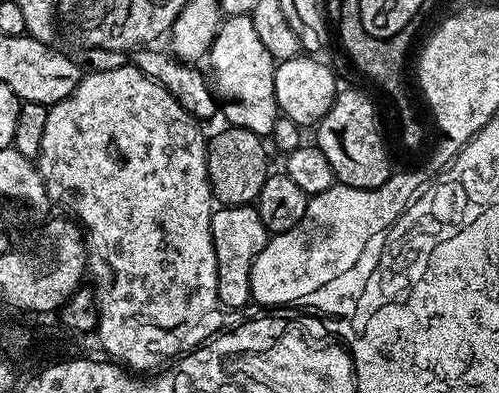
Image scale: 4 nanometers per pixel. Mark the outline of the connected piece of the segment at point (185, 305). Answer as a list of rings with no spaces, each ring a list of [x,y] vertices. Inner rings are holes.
[[[127,64],[127,65],[125,65],[125,66],[123,66],[123,67],[119,67],[119,69],[118,69],[118,70],[99,70],[99,71],[97,71],[97,72],[94,72],[94,71],[89,71],[89,72],[86,72],[86,73],[85,73],[85,74],[84,74],[84,77],[83,77],[83,78],[82,78],[82,80],[81,80],[81,82],[80,82],[80,83],[79,83],[79,85],[78,85],[78,86],[77,86],[77,87],[75,87],[75,91],[74,91],[74,93],[73,93],[73,94],[72,94],[72,95],[71,95],[71,96],[70,96],[70,97],[69,97],[69,98],[65,98],[65,99],[63,99],[63,101],[62,101],[62,102],[57,102],[57,103],[55,103],[55,104],[54,104],[54,105],[50,105],[50,106],[48,106],[48,110],[49,110],[49,114],[48,114],[48,115],[47,115],[47,127],[43,127],[43,147],[42,147],[42,148],[41,148],[41,153],[40,153],[40,154],[39,154],[39,155],[38,155],[38,156],[37,156],[37,157],[36,157],[36,158],[35,158],[35,164],[36,164],[36,168],[37,168],[37,170],[38,170],[38,172],[39,172],[39,173],[40,173],[40,174],[41,174],[41,177],[42,177],[42,181],[43,181],[43,183],[44,183],[44,184],[45,184],[45,187],[46,187],[46,191],[47,191],[47,192],[48,192],[48,193],[49,193],[49,200],[50,200],[50,202],[53,202],[53,203],[56,203],[56,204],[57,204],[57,201],[58,201],[58,203],[59,203],[59,204],[61,204],[61,205],[66,205],[66,207],[67,207],[67,208],[69,208],[69,209],[70,209],[70,211],[71,211],[71,212],[73,212],[73,213],[74,213],[74,215],[75,215],[75,216],[77,216],[77,217],[78,217],[78,218],[77,218],[77,217],[74,217],[74,218],[76,218],[76,220],[77,220],[77,221],[78,221],[78,222],[79,222],[79,224],[80,224],[80,226],[81,226],[81,228],[82,228],[82,230],[83,230],[83,232],[84,232],[84,235],[85,235],[85,240],[86,240],[86,242],[87,242],[87,269],[88,269],[88,272],[89,272],[89,273],[90,273],[90,274],[92,274],[92,273],[94,273],[94,277],[93,277],[93,281],[94,281],[94,283],[95,283],[95,284],[97,284],[97,287],[96,287],[96,286],[95,286],[95,296],[96,296],[96,308],[97,308],[97,327],[96,327],[96,330],[95,330],[95,338],[96,338],[96,337],[97,337],[97,341],[98,341],[98,343],[99,343],[99,344],[101,344],[101,345],[102,345],[102,347],[103,347],[103,348],[105,348],[105,353],[104,353],[104,356],[105,356],[105,357],[106,357],[106,358],[109,358],[109,359],[112,359],[112,360],[113,360],[113,361],[114,361],[114,362],[116,362],[116,364],[118,364],[118,365],[120,365],[120,366],[122,366],[122,367],[124,367],[124,368],[126,368],[126,369],[128,369],[128,370],[130,370],[130,371],[132,371],[132,372],[133,372],[133,373],[134,373],[134,374],[137,374],[137,375],[149,375],[149,374],[152,374],[152,373],[153,373],[153,372],[154,372],[154,371],[157,371],[157,370],[160,370],[160,369],[161,369],[161,368],[162,368],[162,367],[165,367],[165,366],[161,366],[161,367],[160,367],[160,365],[165,365],[165,364],[167,364],[167,363],[168,363],[168,365],[169,365],[169,364],[170,364],[170,362],[172,362],[172,361],[173,361],[173,360],[174,360],[174,359],[177,359],[177,358],[179,358],[179,357],[181,357],[181,355],[182,355],[182,354],[189,354],[189,353],[191,353],[191,352],[193,352],[193,350],[194,350],[194,349],[196,349],[196,348],[197,348],[197,347],[198,347],[198,346],[200,346],[200,345],[204,345],[204,344],[205,344],[205,343],[206,343],[206,342],[207,342],[207,341],[209,341],[209,339],[210,339],[210,338],[211,338],[211,337],[213,337],[213,335],[214,335],[214,334],[217,334],[217,333],[219,333],[219,332],[220,332],[220,331],[221,331],[221,330],[222,330],[222,329],[223,329],[223,326],[224,326],[224,325],[225,325],[225,324],[226,324],[226,322],[225,322],[225,323],[224,323],[224,321],[225,321],[225,317],[224,317],[224,315],[225,315],[225,316],[226,316],[226,314],[225,314],[225,313],[224,313],[224,312],[223,312],[223,306],[222,306],[222,304],[221,304],[221,300],[220,300],[220,299],[219,299],[219,291],[218,291],[218,290],[217,290],[217,264],[216,264],[216,263],[215,263],[215,247],[214,247],[214,246],[213,246],[213,236],[212,236],[212,235],[211,235],[211,219],[212,219],[212,218],[213,218],[213,210],[214,210],[214,208],[215,208],[215,202],[214,202],[214,199],[213,199],[213,192],[212,192],[212,191],[210,191],[210,190],[209,190],[209,176],[208,176],[208,175],[207,175],[207,163],[206,163],[206,162],[205,162],[205,150],[206,150],[206,148],[207,148],[207,137],[206,137],[206,134],[204,134],[204,135],[203,135],[203,134],[201,134],[201,129],[202,129],[202,126],[201,126],[201,125],[200,125],[200,124],[199,124],[199,122],[198,122],[198,120],[197,120],[197,118],[195,118],[195,117],[193,117],[193,116],[192,116],[192,115],[191,115],[191,114],[190,114],[190,113],[188,113],[188,112],[187,112],[187,111],[183,111],[183,107],[179,107],[179,103],[178,103],[178,102],[177,102],[177,101],[176,101],[176,99],[175,99],[175,98],[174,98],[174,97],[172,97],[172,96],[171,96],[171,94],[169,94],[169,92],[168,92],[168,91],[167,91],[167,90],[166,90],[166,89],[164,89],[164,88],[163,88],[163,87],[162,87],[162,86],[161,86],[161,85],[160,85],[160,84],[159,84],[159,83],[158,83],[158,81],[153,81],[153,80],[152,80],[152,79],[151,79],[151,78],[149,78],[149,77],[148,77],[148,76],[147,76],[147,75],[146,75],[146,74],[145,74],[145,73],[141,73],[141,72],[139,72],[139,71],[138,71],[138,69],[136,69],[136,68],[135,68],[135,67],[134,67],[134,66],[133,66],[133,65],[132,65],[132,64]]]

